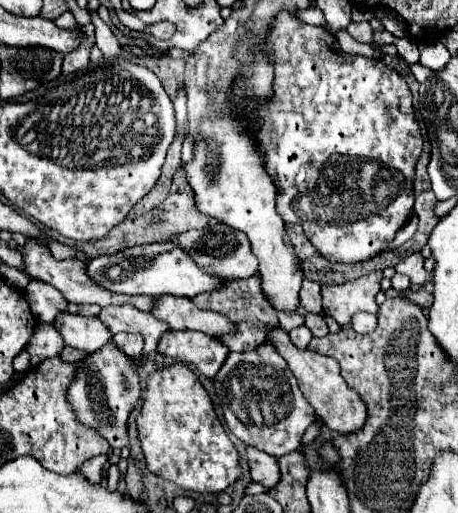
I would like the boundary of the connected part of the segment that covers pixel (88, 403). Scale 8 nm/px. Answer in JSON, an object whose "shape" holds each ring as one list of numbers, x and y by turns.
{"shape":[[108,342,106,346,102,346,102,350,78,362,78,374,70,384,66,398,70,398,70,404,74,406,80,422,94,426,110,442,112,448,126,448,130,444,126,420,140,394,140,376,136,374,134,360,126,358,126,354,122,354,112,342]]}

